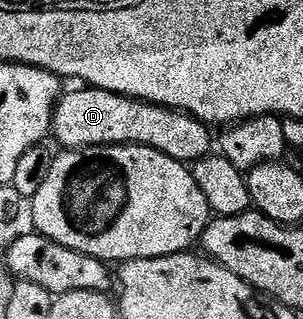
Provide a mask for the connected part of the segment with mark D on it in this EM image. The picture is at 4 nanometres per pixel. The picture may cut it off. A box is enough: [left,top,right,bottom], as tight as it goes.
[51,86,210,162]

